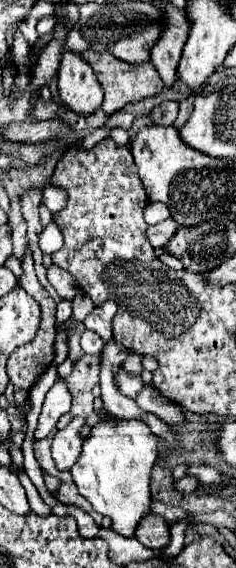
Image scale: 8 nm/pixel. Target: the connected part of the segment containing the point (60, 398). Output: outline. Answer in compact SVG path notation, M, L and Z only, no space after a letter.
M57 378L57 382L53 384L53 388L45 396L43 410L41 410L41 416L39 416L39 426L35 430L35 440L47 438L53 432L57 420L65 412L69 412L69 408L71 408L69 388L67 388L67 384L65 384L63 378Z

